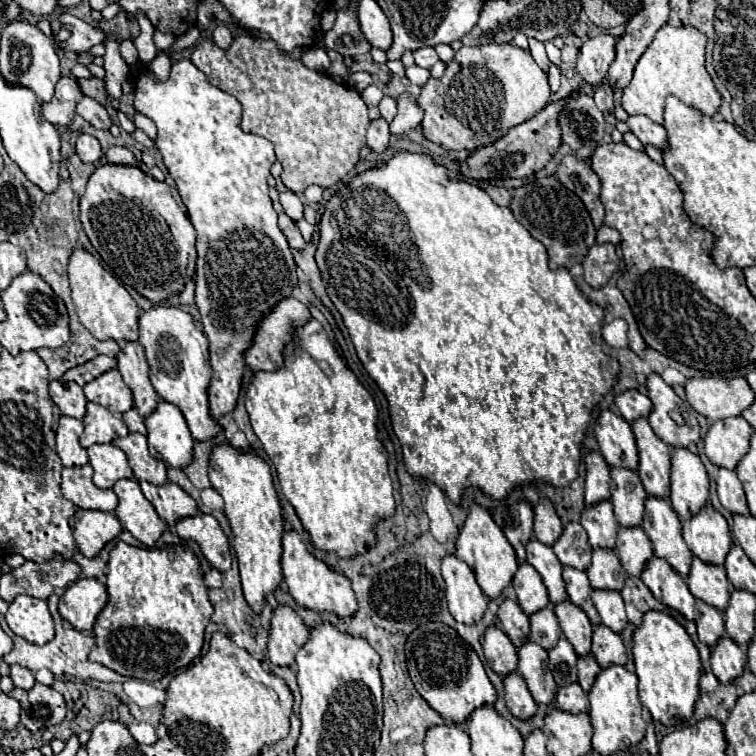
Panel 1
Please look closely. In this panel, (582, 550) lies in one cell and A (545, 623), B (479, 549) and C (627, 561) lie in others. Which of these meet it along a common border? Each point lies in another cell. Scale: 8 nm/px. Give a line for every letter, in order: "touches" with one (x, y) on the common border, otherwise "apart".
A: apart
B: apart
C: apart

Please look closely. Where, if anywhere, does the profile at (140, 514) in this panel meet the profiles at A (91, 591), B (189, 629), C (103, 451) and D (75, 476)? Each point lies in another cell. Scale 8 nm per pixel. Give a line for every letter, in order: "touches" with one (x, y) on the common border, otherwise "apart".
A: apart
B: touches (149, 547)
C: touches (119, 479)
D: touches (117, 499)

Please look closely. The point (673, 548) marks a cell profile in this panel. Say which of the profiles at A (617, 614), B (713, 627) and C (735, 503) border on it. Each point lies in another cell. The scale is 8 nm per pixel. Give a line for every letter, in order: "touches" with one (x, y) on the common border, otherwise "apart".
A: apart
B: apart
C: apart

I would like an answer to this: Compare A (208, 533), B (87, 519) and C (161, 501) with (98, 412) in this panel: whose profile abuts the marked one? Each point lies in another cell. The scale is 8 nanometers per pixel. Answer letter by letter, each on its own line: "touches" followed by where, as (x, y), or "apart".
A: apart
B: apart
C: apart

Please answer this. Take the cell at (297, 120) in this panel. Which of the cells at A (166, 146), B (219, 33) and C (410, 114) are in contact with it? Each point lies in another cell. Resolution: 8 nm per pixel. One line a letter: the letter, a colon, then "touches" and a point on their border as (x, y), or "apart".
A: touches (239, 102)
B: touches (219, 46)
C: apart

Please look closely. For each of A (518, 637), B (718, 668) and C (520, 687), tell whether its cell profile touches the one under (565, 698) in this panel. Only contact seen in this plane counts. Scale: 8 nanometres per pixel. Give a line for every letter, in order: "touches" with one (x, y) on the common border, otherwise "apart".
A: apart
B: apart
C: apart

